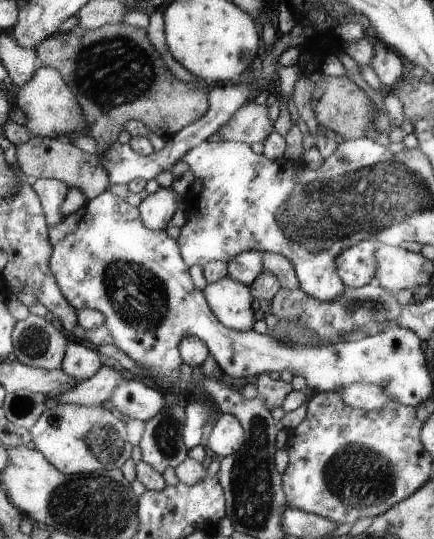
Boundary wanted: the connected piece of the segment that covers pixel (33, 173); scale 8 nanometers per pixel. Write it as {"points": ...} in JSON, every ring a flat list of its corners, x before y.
{"points":[[35,136,18,146,16,158,18,158,18,167,28,176,32,185,40,178,60,180,69,189,78,188,88,200,100,196,110,185,108,173,100,164,99,158,75,148,66,137,56,139]]}

